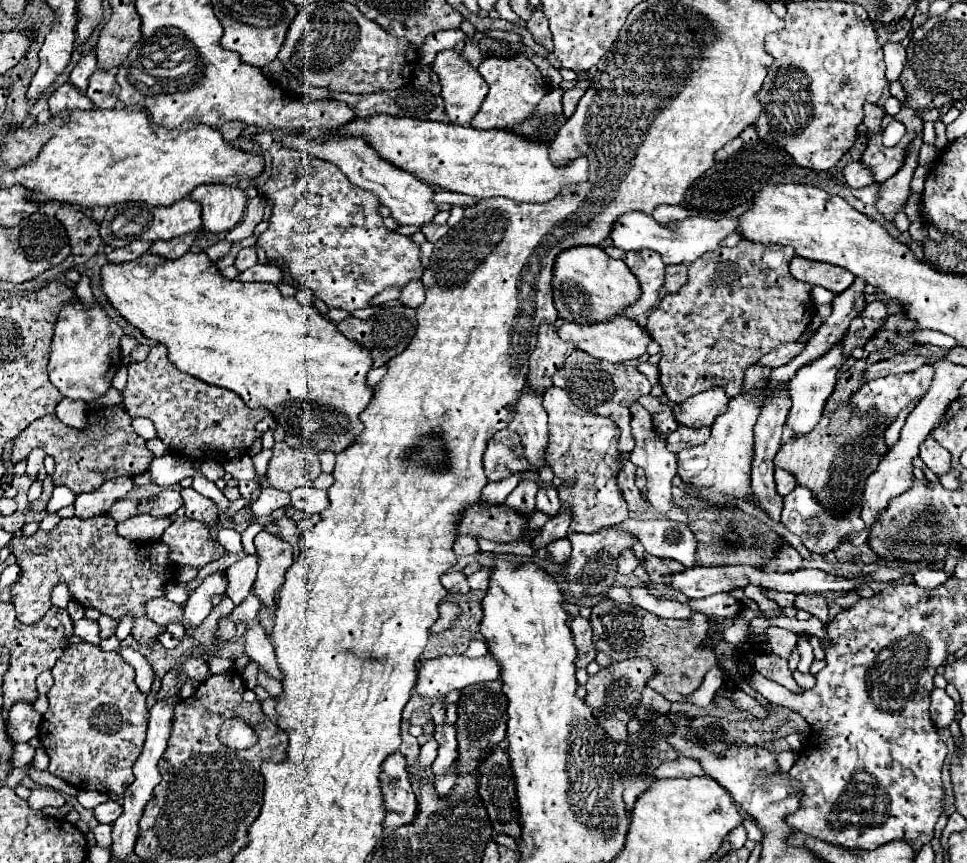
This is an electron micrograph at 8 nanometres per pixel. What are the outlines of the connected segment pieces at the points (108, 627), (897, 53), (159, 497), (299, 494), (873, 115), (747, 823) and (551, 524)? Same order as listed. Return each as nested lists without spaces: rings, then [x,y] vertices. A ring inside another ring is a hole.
[[[101,615],[99,619],[97,619],[97,623],[99,623],[99,627],[101,627],[101,639],[105,639],[105,637],[111,637],[111,635],[115,635],[115,629],[117,629],[117,621],[113,619],[113,617],[105,617],[105,615]]]
[[[887,41],[883,45],[883,55],[887,65],[887,79],[897,81],[905,65],[905,45],[901,41]]]
[[[163,489],[155,495],[153,499],[153,509],[151,509],[151,517],[159,519],[159,517],[169,517],[173,515],[179,507],[183,505],[183,499],[179,495],[179,491],[175,489]]]
[[[297,487],[291,491],[291,505],[297,511],[305,511],[313,515],[329,507],[329,497],[327,497],[327,491],[319,491],[315,487]]]
[[[865,103],[863,105],[863,111],[865,111],[865,119],[863,119],[863,123],[869,127],[869,133],[879,133],[881,131],[881,121],[883,121],[883,109],[881,109],[881,105],[877,105],[877,103]]]
[[[745,819],[743,824],[747,831],[747,839],[755,843],[761,842],[763,832],[757,827],[756,823],[751,819]]]
[[[561,505],[559,513],[545,523],[539,539],[535,539],[535,543],[531,543],[535,549],[545,547],[545,545],[549,545],[549,543],[555,541],[555,539],[567,537],[567,533],[569,533],[569,523],[571,523],[571,515],[569,515],[567,511],[569,511],[569,509],[567,509],[565,505]]]

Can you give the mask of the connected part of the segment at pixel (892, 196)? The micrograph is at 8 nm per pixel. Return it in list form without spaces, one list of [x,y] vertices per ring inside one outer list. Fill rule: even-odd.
[[[921,137],[915,139],[915,147],[911,147],[911,155],[907,155],[907,163],[903,165],[903,171],[897,171],[891,179],[887,179],[881,185],[879,199],[875,205],[889,221],[895,219],[895,213],[901,209],[901,205],[909,197],[909,183],[911,183],[913,171],[917,169],[917,155],[919,155],[921,145],[923,145]]]

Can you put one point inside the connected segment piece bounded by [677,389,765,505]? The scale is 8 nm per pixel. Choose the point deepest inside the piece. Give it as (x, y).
(722, 465)

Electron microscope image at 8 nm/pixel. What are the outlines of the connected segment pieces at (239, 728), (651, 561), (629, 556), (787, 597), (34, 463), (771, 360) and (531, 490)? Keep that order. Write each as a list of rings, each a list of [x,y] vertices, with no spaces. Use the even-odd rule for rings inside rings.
[[[239,717],[227,719],[219,727],[219,735],[217,737],[225,747],[231,747],[231,749],[249,749],[259,739],[255,729],[249,723],[245,723],[243,719],[239,719]]]
[[[645,555],[643,567],[645,567],[647,575],[649,575],[649,583],[663,595],[661,597],[663,601],[669,601],[675,595],[679,595],[679,591],[671,587],[671,575],[685,571],[685,567],[681,563],[675,563],[671,559],[659,559],[659,557]]]
[[[627,549],[627,551],[623,551],[623,555],[619,555],[619,559],[617,559],[617,573],[621,573],[621,575],[631,575],[637,565],[639,565],[639,559],[635,557],[635,553],[633,553],[631,549]]]
[[[763,589],[763,593],[765,593],[765,597],[773,599],[781,607],[795,607],[793,605],[793,601],[795,601],[793,593],[779,593],[779,591],[773,591],[773,589]]]
[[[35,449],[29,457],[27,457],[27,477],[35,479],[37,473],[41,471],[43,467],[43,459],[45,459],[45,453],[41,449]]]
[[[787,343],[787,345],[781,345],[781,347],[777,347],[777,349],[773,349],[771,353],[767,353],[765,357],[761,357],[757,363],[761,365],[761,367],[779,367],[779,365],[785,365],[785,363],[789,363],[797,353],[799,353],[799,349],[801,349],[803,345],[801,343]]]
[[[523,479],[513,493],[507,497],[507,507],[519,507],[519,511],[527,511],[529,515],[535,511],[535,495],[537,495],[537,483],[533,479]]]

